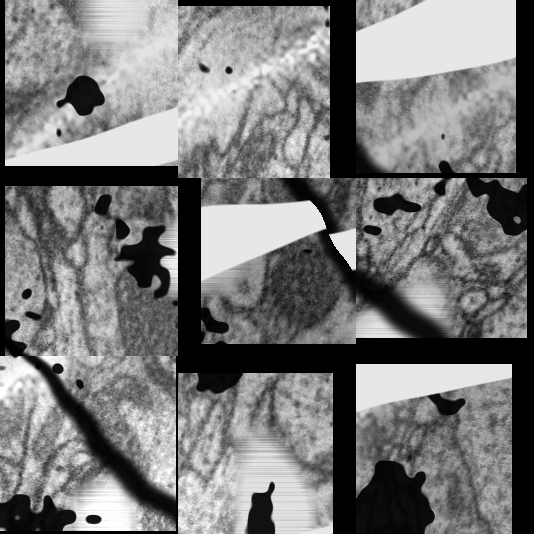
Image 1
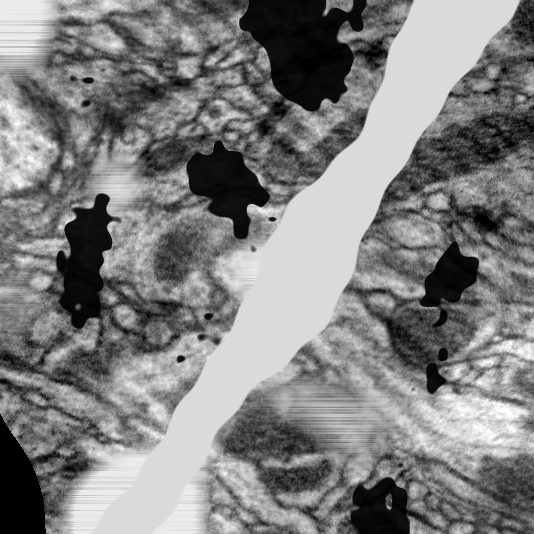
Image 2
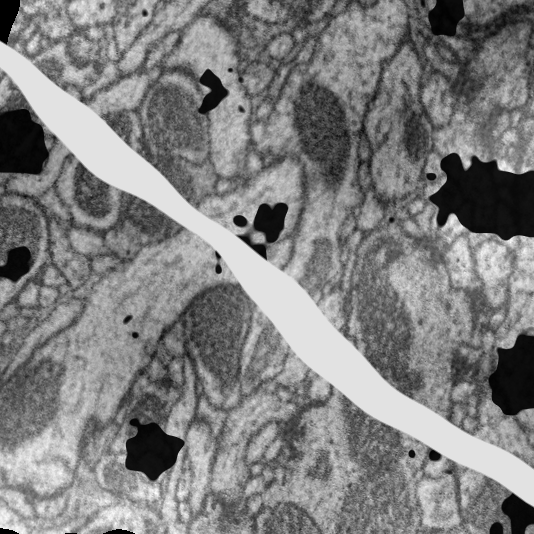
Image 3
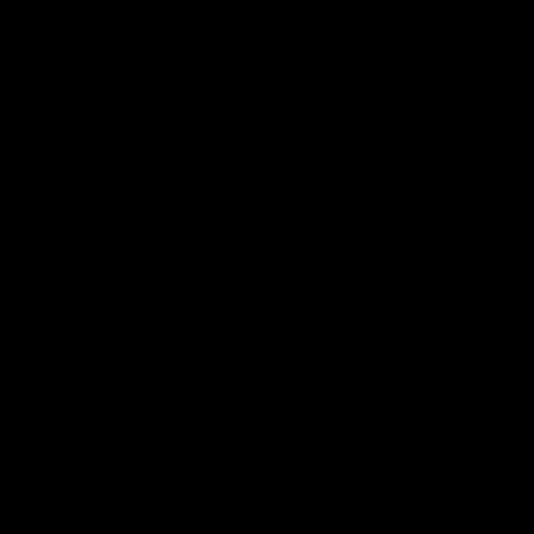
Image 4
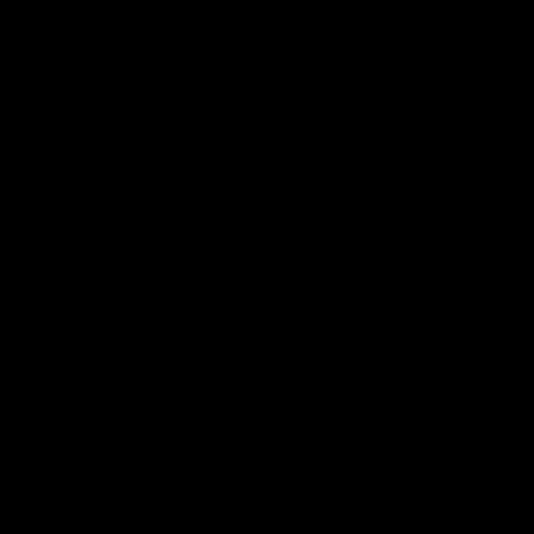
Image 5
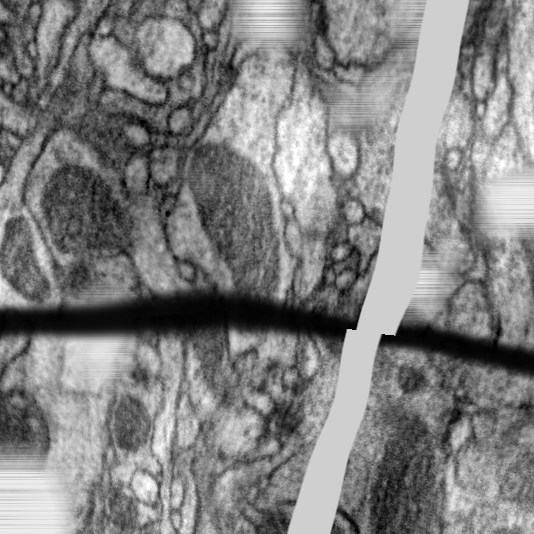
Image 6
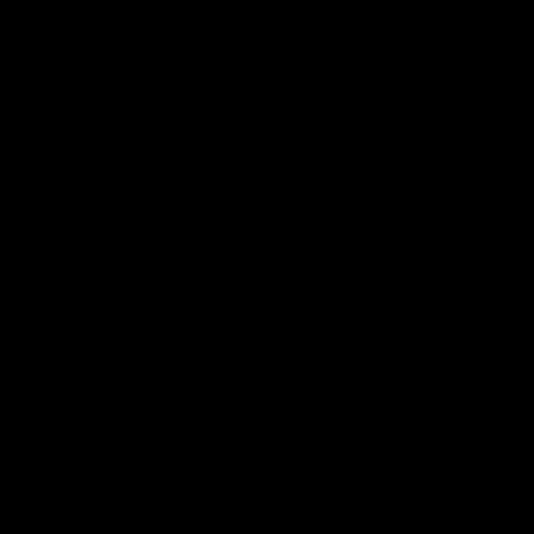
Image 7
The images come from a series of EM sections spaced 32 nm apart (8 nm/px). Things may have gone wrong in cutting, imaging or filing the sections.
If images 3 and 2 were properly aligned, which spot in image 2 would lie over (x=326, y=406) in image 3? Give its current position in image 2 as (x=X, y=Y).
(x=454, y=190)

